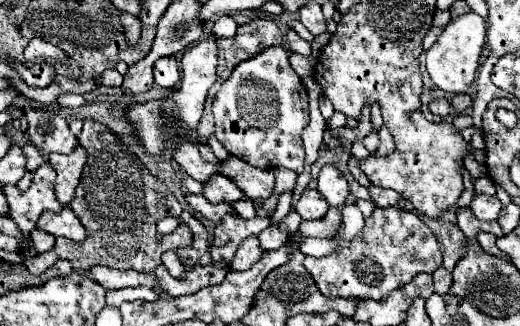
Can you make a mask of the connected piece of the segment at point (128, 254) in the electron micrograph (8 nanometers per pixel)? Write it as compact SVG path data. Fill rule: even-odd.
M84 121L78 141L88 151L88 161L70 207L84 223L88 237L82 243L58 239L52 251L40 253L36 259L24 259L24 265L34 275L40 275L52 267L56 259L68 259L72 261L74 269L84 271L88 271L92 265L106 265L112 269L153 272L158 265L162 265L162 235L156 231L156 223L166 215L180 215L178 211L182 211L182 207L178 199L160 179L150 175L138 157L126 149L126 145L122 145L104 125Z

